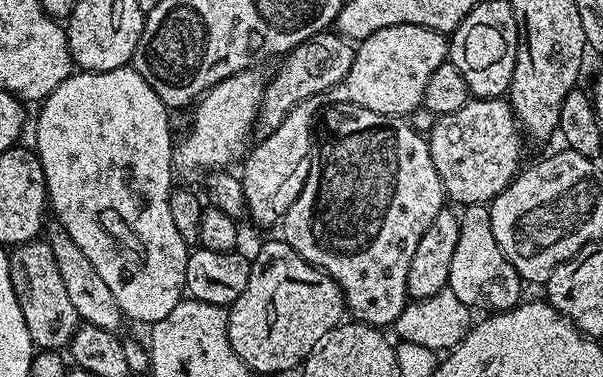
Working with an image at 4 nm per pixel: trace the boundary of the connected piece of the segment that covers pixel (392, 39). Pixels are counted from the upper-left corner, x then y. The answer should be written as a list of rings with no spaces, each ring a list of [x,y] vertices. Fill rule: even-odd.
[[[391,26],[360,41],[353,54],[351,70],[347,70],[347,78],[343,78],[343,82],[331,90],[299,102],[289,111],[287,118],[283,118],[279,130],[257,142],[261,144],[254,143],[244,157],[245,169],[239,172],[239,179],[248,215],[254,216],[261,224],[273,224],[276,220],[278,223],[295,198],[299,198],[299,190],[303,190],[311,153],[315,148],[313,115],[322,111],[321,104],[357,104],[360,108],[375,110],[375,114],[408,117],[408,112],[422,107],[427,78],[431,78],[431,74],[446,63],[448,55],[446,33],[423,26]]]

